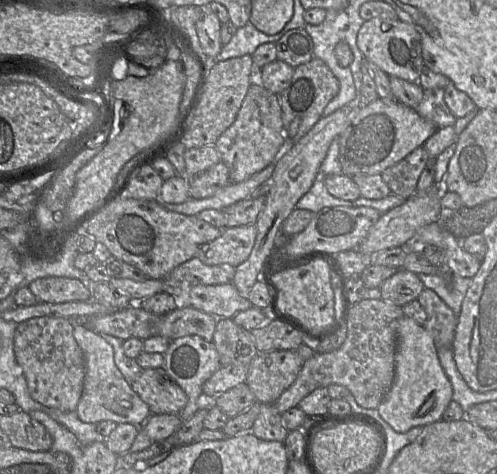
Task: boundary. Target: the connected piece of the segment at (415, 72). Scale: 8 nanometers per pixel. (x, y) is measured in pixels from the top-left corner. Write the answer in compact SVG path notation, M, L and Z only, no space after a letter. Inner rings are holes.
M374 17L364 21L357 34L357 45L363 56L389 76L417 83L423 67L420 34L400 19Z

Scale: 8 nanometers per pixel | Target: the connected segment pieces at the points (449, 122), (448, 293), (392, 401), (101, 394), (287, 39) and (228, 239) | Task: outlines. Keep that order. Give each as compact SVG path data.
M442 88L425 89L423 98L415 110L438 128L454 126L457 119L444 101L444 89Z
M417 274L426 288L432 289L459 317L461 305L472 278L459 275L447 275L447 279L439 275Z
M404 315L397 323L394 379L386 397L377 407L379 415L396 432L405 433L415 426L425 426L441 420L445 409L452 401L452 394L452 385L440 364L432 336L423 325Z
M73 323L73 335L85 358L83 392L76 409L79 419L91 424L113 421L117 424L142 426L151 415L150 408L116 366L113 347L98 333L79 323Z
M304 28L287 31L277 42L277 59L293 68L310 61L313 57L313 41Z
M256 224L226 228L217 239L203 244L196 257L206 265L237 267L249 258L256 237Z

